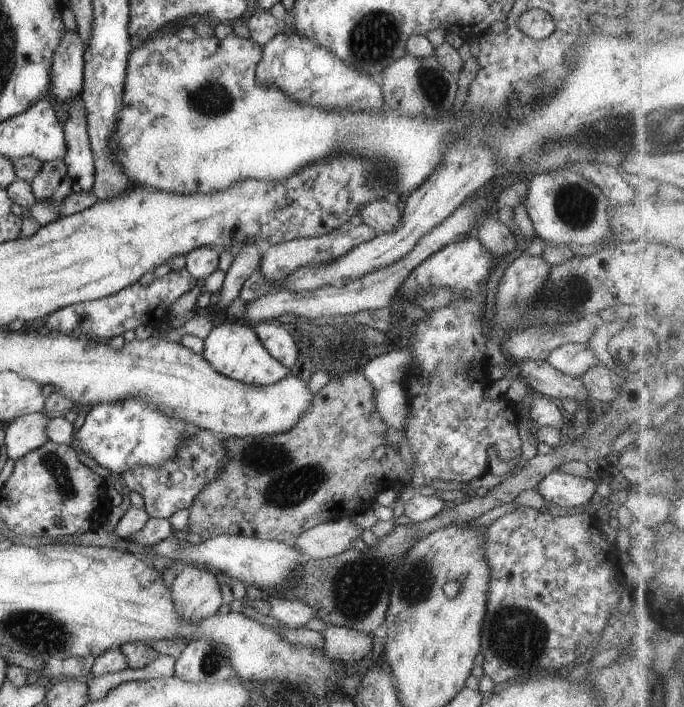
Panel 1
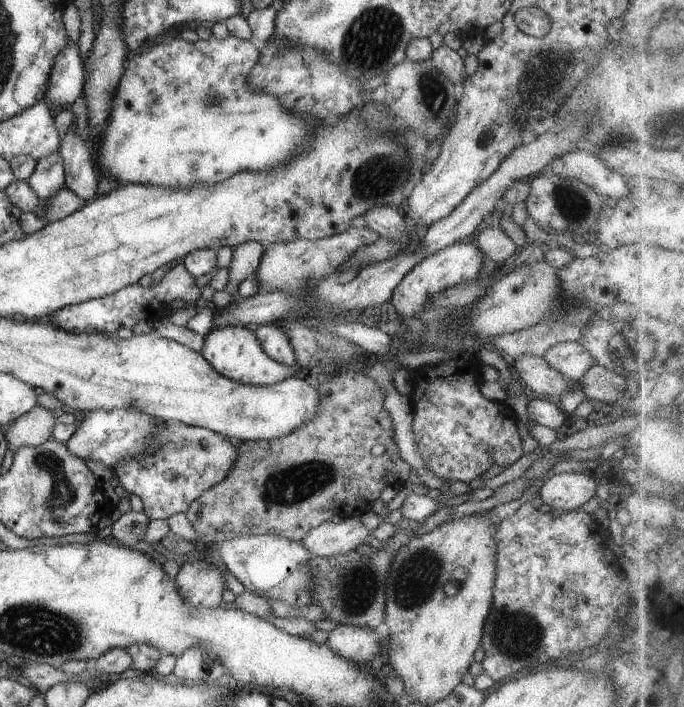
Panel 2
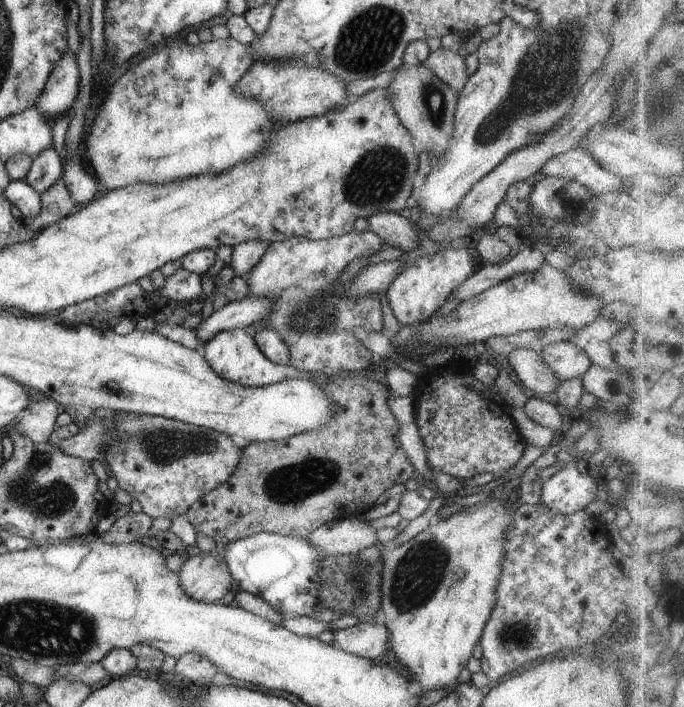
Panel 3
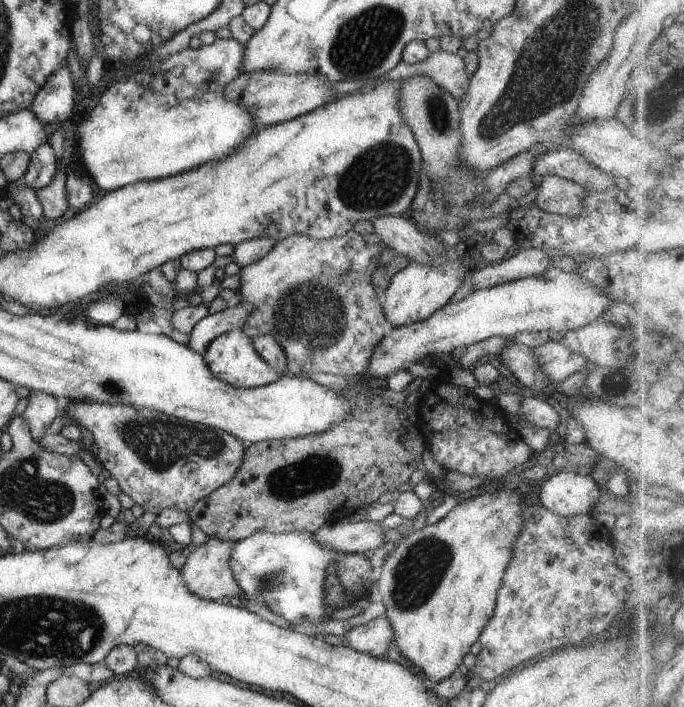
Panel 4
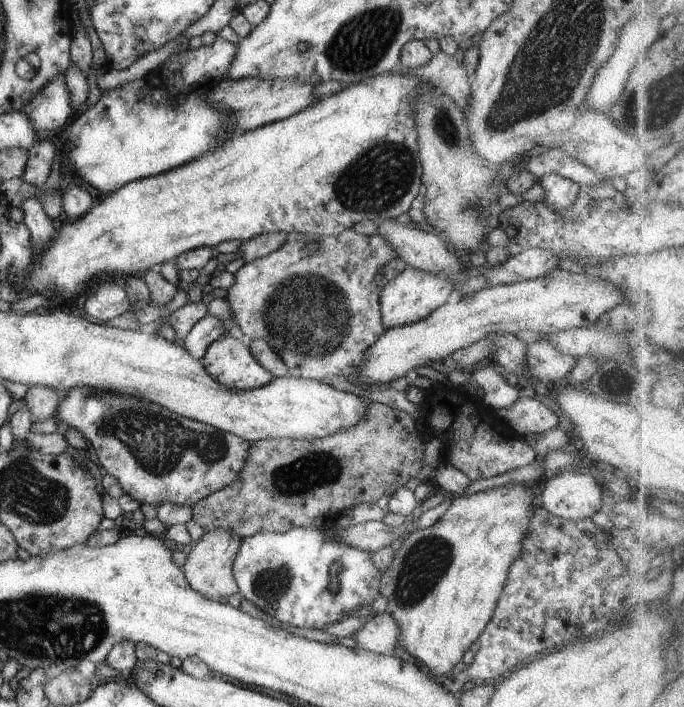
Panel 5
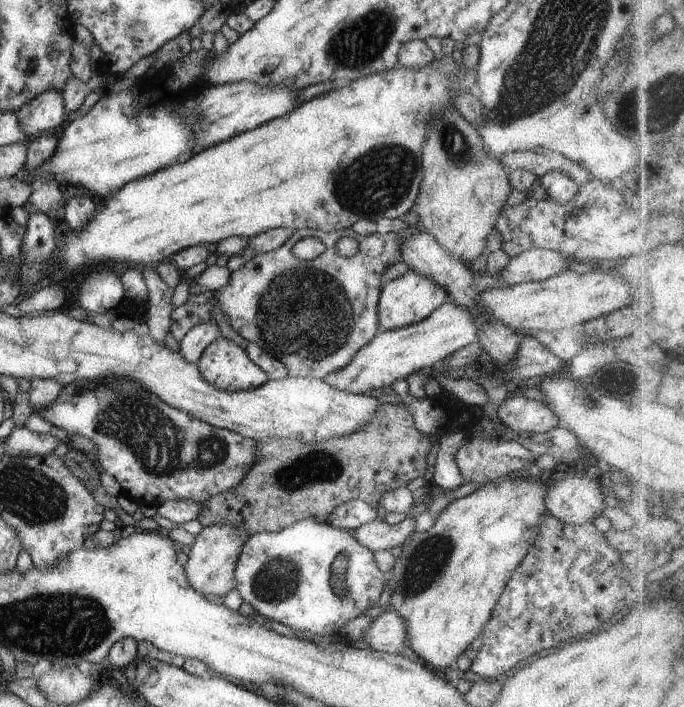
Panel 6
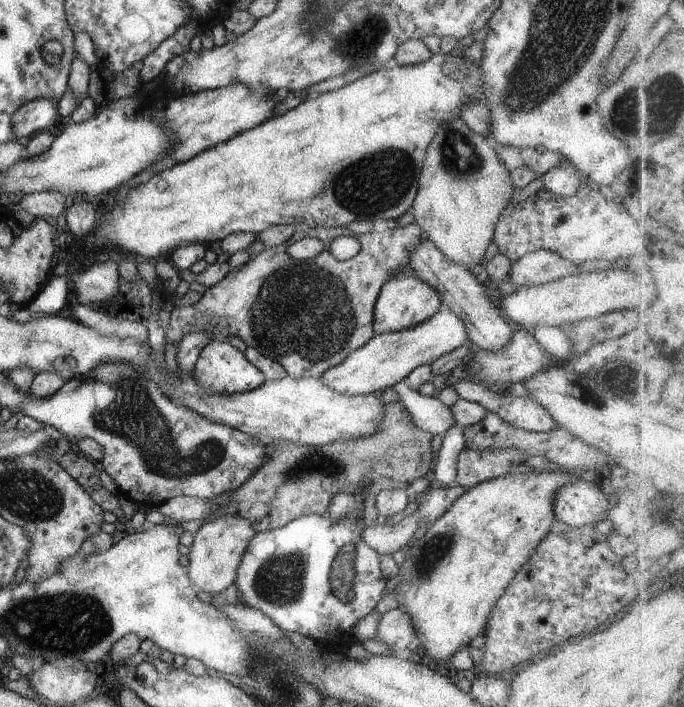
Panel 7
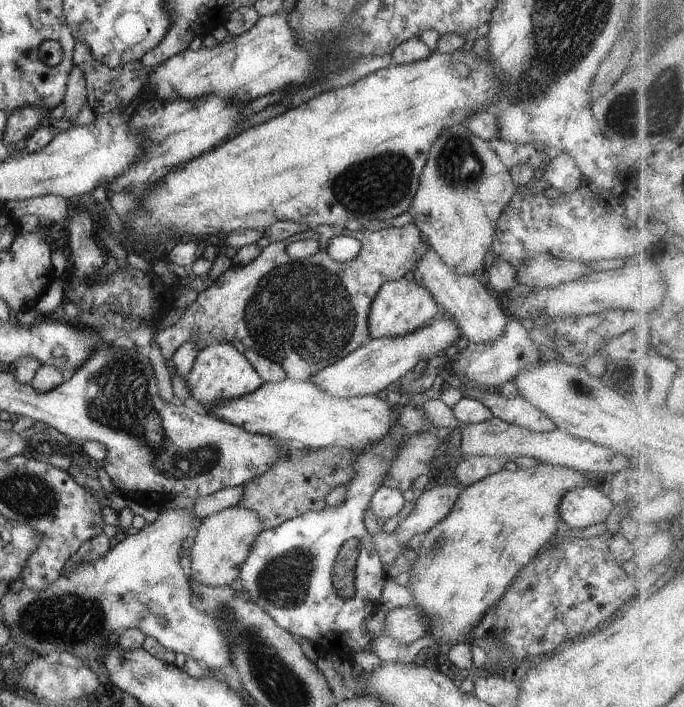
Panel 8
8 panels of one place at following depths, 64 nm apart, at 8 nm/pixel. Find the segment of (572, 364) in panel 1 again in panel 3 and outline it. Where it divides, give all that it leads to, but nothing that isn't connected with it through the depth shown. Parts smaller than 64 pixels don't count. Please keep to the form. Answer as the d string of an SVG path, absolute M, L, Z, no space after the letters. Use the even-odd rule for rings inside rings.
M570 341L550 344L540 352L540 356L556 373L558 382L581 377L593 365L588 356Z

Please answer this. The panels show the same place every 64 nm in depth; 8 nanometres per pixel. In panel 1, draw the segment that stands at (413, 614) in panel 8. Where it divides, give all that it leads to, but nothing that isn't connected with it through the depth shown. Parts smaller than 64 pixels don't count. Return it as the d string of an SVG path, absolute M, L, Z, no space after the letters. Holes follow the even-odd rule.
M328 626L322 631L324 636L323 650L338 662L362 660L373 650L373 635L364 634L352 628Z

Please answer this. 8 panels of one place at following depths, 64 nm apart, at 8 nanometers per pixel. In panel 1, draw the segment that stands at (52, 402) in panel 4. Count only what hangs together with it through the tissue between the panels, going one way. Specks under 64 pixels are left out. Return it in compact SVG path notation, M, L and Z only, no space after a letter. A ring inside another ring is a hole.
M32 412L5 424L5 444L8 458L16 461L26 453L49 441L46 427L52 414Z

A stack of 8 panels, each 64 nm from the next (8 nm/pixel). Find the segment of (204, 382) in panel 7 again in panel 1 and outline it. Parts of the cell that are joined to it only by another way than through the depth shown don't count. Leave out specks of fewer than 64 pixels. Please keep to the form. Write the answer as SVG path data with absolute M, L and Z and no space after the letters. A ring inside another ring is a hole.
M223 317L214 323L210 334L204 341L202 356L210 363L216 372L232 380L258 387L270 386L282 380L294 371L278 362L254 332L253 325L242 322L237 318Z

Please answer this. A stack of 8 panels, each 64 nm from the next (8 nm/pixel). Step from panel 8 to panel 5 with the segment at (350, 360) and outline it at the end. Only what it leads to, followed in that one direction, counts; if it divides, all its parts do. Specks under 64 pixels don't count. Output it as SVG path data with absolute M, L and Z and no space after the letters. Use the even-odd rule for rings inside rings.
M560 268L552 270L548 276L536 280L525 280L509 285L492 285L480 291L472 292L468 298L461 299L456 304L442 304L424 320L406 326L390 328L390 330L385 329L382 336L379 336L378 340L366 350L366 356L364 356L360 368L354 368L354 372L348 374L345 380L361 388L384 387L388 386L389 382L402 378L402 376L411 377L416 368L444 360L446 356L453 354L458 349L464 349L481 341L488 334L508 332L508 334L516 335L520 331L532 331L546 335L580 327L590 327L603 314L624 303L625 298L622 290L616 288L608 280L602 280L598 276L588 276L585 273L573 273Z

